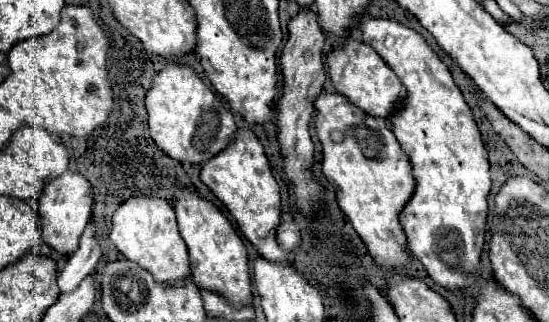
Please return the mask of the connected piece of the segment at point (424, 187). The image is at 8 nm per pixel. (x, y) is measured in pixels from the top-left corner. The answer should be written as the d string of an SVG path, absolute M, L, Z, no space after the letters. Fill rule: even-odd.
M362 18L360 30L362 40L382 56L408 90L402 112L390 116L392 134L406 152L416 178L416 190L400 212L408 250L424 264L436 284L448 290L460 290L480 270L488 216L486 196L490 192L488 152L472 110L454 84L448 66L430 50L418 32L394 20L374 18Z

